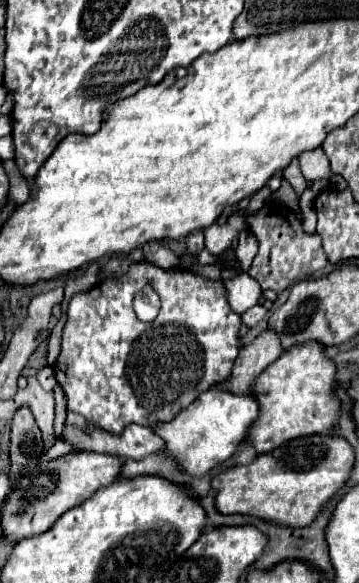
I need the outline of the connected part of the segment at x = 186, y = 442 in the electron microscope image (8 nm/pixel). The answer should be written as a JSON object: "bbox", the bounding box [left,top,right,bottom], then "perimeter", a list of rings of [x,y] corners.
{"bbox":[155,386,259,476],"perimeter":[[[213,386],[205,390],[205,394],[197,396],[197,402],[189,404],[173,422],[165,422],[165,426],[155,426],[159,436],[165,440],[165,452],[175,456],[181,466],[195,476],[209,472],[213,466],[229,460],[239,442],[249,434],[249,428],[259,416],[259,400],[253,394],[233,394],[229,390]]]}

